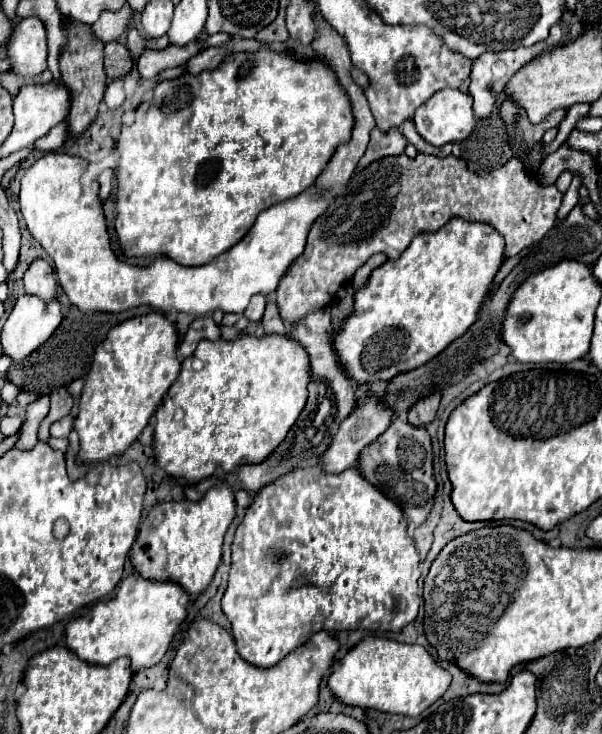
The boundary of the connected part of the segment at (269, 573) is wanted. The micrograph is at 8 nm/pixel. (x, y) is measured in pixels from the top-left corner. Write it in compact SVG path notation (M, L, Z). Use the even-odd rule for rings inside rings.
M309 466L309 468L289 472L287 476L281 476L279 480L267 484L255 496L251 506L247 508L247 512L235 532L229 584L227 584L225 596L221 600L221 606L223 606L227 620L231 622L233 638L235 638L237 652L241 654L241 658L253 666L269 668L269 666L275 666L279 660L283 660L289 652L293 652L299 644L303 644L309 636L313 636L319 630L339 632L339 630L377 630L377 628L381 628L383 632L399 632L407 622L415 620L415 616L417 616L417 610L419 610L417 580L419 580L419 576L421 576L419 552L415 548L413 538L407 532L407 520L405 520L401 508L395 502L387 500L363 476L359 476L357 468L349 468L341 474L325 474L325 472L321 472L321 468ZM397 598L403 598L407 602L407 608L403 612L397 612L397 622L391 622L395 616L395 600Z

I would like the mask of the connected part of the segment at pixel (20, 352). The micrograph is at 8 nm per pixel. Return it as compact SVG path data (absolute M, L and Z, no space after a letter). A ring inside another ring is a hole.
M21 296L17 298L13 312L9 314L3 332L1 332L1 346L3 346L3 354L9 356L13 362L21 362L23 358L27 358L29 354L33 354L41 344L45 344L51 334L57 330L57 326L61 324L61 304L55 302L43 302L37 296Z

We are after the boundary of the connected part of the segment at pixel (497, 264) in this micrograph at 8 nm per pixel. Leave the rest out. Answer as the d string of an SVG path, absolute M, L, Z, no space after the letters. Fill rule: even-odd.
M455 218L447 224L447 228L415 236L399 260L387 260L375 268L369 280L355 292L351 314L339 328L331 328L329 332L331 348L335 350L347 376L359 384L387 382L399 372L411 372L423 366L427 360L443 352L453 340L463 336L477 320L479 306L487 298L489 286L503 264L503 248L503 236L489 224Z

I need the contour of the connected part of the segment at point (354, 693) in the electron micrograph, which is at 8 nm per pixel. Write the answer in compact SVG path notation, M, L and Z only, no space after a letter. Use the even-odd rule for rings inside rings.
M375 636L357 642L327 680L331 694L347 706L359 706L363 710L373 708L403 716L419 716L445 694L449 684L451 674L443 670L423 646Z

